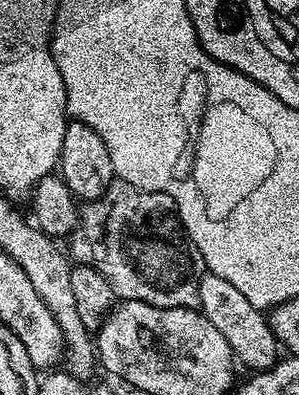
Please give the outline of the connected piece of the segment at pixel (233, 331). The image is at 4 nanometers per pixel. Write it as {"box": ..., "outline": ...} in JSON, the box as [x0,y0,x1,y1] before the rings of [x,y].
{"box":[200,272,280,372],"outline":[[[209,272],[203,273],[200,284],[200,312],[210,321],[212,328],[216,328],[216,332],[220,332],[224,340],[228,340],[235,359],[241,365],[243,362],[250,372],[271,370],[274,363],[279,361],[280,343],[272,332],[267,315],[248,304],[248,296],[244,296],[244,292],[239,292],[234,285],[228,284],[228,280]]]}

